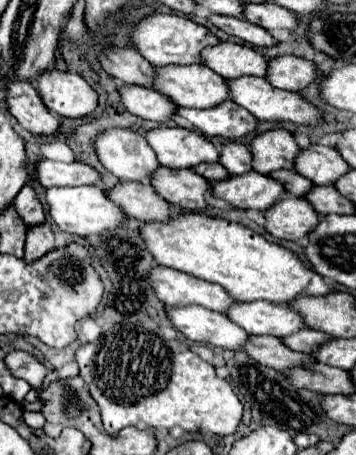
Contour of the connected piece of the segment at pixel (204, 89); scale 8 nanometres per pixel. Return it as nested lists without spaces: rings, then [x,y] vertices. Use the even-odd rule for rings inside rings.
[[[205,64],[157,68],[155,90],[165,94],[173,104],[185,108],[213,108],[229,98],[229,86]]]

